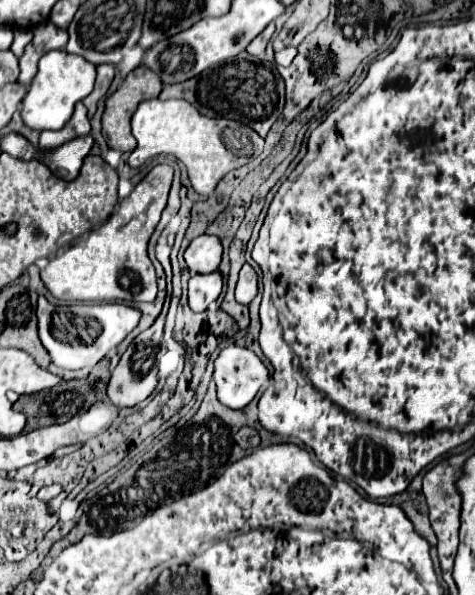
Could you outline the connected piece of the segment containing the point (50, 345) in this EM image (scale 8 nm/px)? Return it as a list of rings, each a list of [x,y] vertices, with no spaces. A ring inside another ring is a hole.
[[[41,295],[37,307],[39,339],[47,349],[51,361],[61,369],[93,367],[137,327],[139,319],[141,311],[123,303],[55,307]]]

